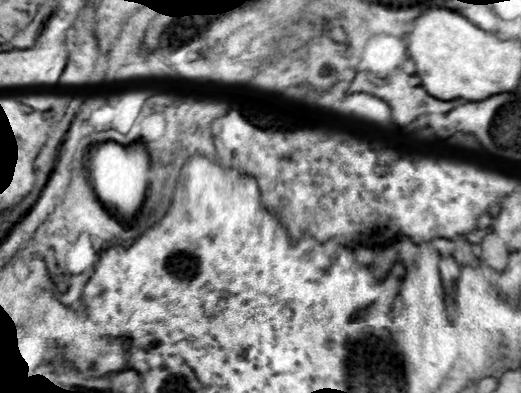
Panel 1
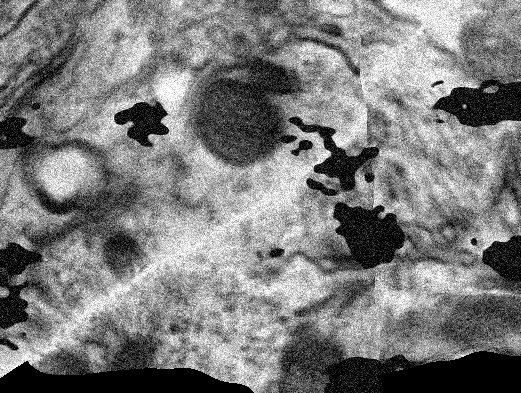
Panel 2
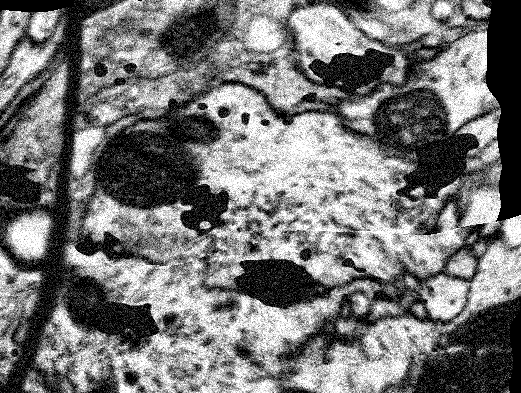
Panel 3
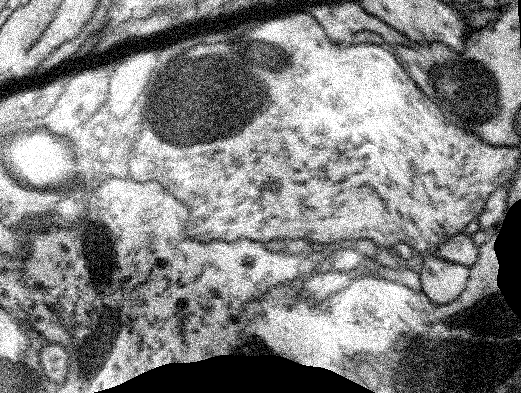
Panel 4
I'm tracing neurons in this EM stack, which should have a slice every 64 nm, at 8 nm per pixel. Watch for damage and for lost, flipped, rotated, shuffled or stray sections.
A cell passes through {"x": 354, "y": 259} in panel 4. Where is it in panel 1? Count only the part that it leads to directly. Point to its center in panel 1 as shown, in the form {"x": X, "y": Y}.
{"x": 450, "y": 270}

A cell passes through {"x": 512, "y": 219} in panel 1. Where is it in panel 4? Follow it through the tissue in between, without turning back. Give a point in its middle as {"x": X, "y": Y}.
{"x": 442, "y": 282}

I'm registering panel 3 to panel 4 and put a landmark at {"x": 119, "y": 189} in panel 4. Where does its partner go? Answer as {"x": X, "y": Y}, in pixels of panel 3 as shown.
{"x": 72, "y": 256}

